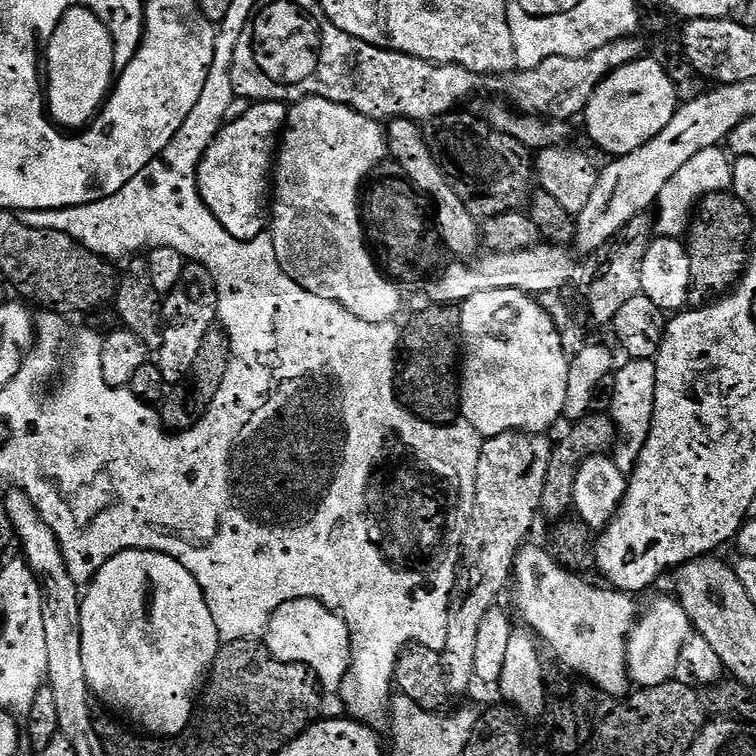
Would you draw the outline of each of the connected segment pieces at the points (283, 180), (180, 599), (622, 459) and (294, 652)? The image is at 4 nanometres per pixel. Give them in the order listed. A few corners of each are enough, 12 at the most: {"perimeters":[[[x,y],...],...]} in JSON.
{"perimeters":[[[307,96],[274,160],[270,235],[307,292],[379,324],[400,292],[366,243],[371,115]],[[182,562],[87,585],[91,695],[153,737],[192,721],[222,643]],[[655,360],[611,377],[614,459],[631,476],[650,434]],[[319,600],[278,606],[262,640],[339,693],[349,621]]]}

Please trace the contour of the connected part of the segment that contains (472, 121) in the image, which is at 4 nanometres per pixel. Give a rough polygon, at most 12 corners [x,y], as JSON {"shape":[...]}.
{"shape":[[438,116],[434,162],[480,222],[523,209],[529,149],[487,119]]}

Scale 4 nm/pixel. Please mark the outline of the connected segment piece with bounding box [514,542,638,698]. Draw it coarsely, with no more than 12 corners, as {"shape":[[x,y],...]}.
{"shape":[[544,546],[514,569],[525,625],[597,693],[630,688],[633,597]]}

